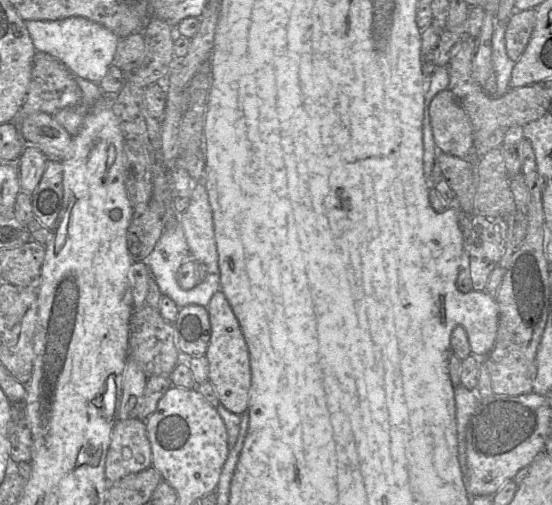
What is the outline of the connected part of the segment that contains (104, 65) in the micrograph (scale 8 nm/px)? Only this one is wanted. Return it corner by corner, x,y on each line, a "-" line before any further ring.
80,16
54,21
28,20
25,26
37,52
55,57
72,74
93,83
99,83
113,64
120,40
111,30

